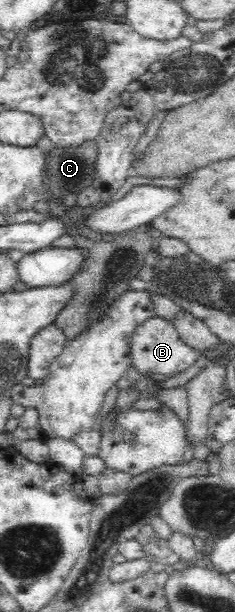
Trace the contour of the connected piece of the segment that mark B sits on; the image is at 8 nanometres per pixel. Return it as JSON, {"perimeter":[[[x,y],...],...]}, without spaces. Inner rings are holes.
{"perimeter":[[[155,315],[134,328],[131,356],[132,366],[135,366],[140,374],[148,376],[157,373],[172,377],[195,364],[201,357],[201,351],[183,342],[183,339],[179,336],[179,331],[171,321]]]}

